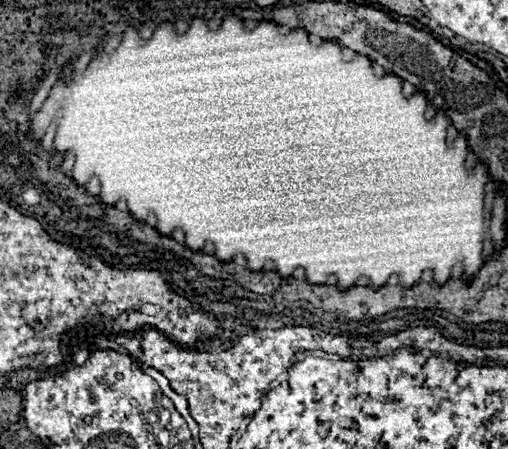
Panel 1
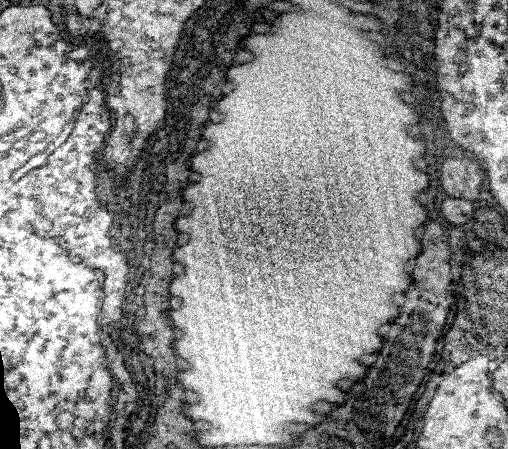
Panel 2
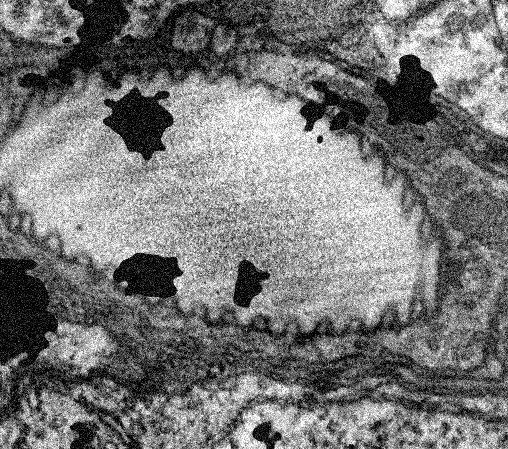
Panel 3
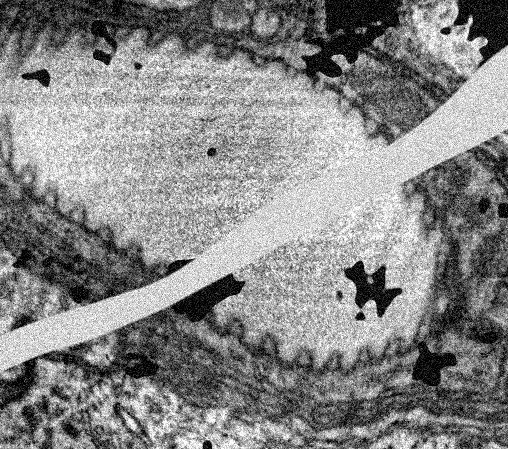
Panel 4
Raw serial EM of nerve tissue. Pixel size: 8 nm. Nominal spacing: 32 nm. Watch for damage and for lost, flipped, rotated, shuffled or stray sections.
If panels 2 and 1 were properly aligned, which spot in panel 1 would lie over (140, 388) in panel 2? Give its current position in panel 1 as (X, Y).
(416, 321)

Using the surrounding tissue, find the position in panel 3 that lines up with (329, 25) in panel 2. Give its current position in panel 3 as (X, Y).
(28, 150)

